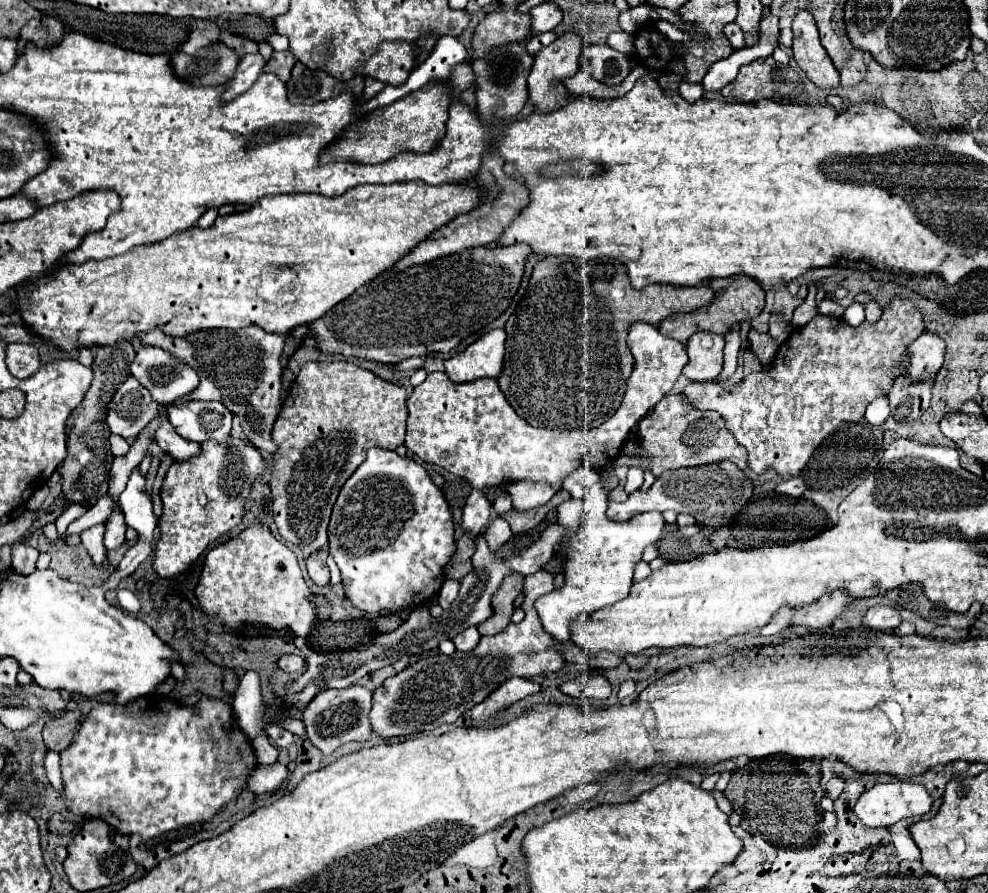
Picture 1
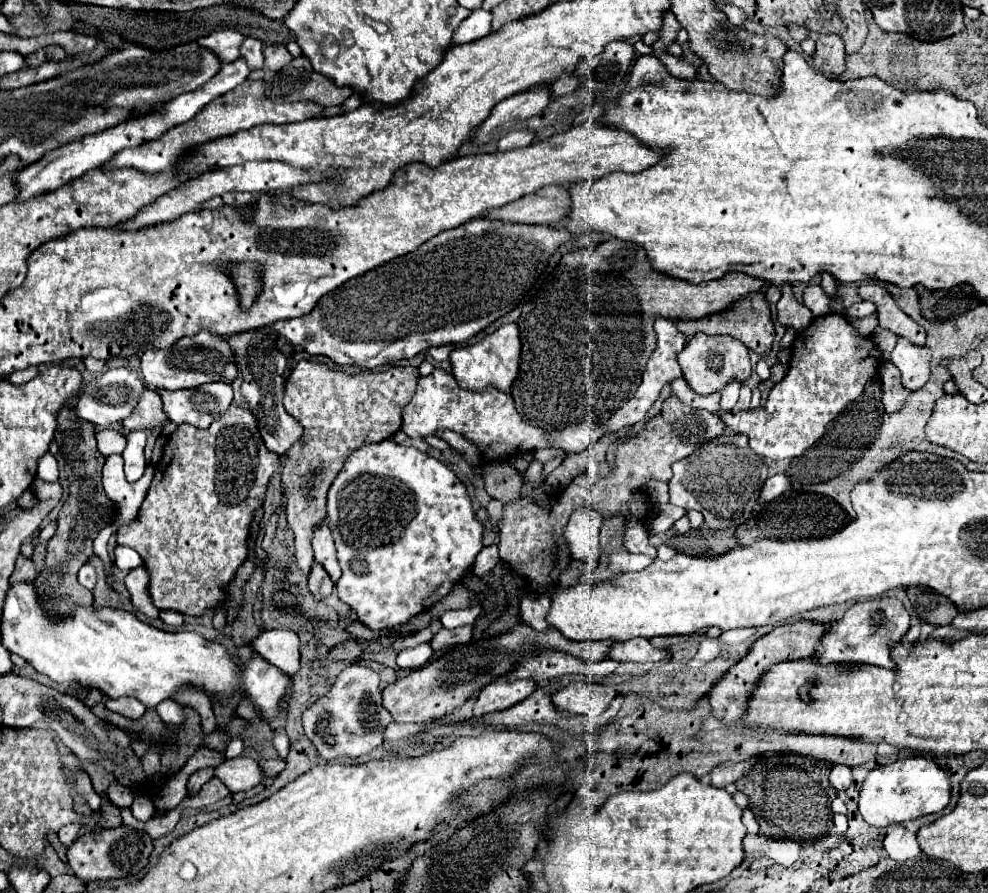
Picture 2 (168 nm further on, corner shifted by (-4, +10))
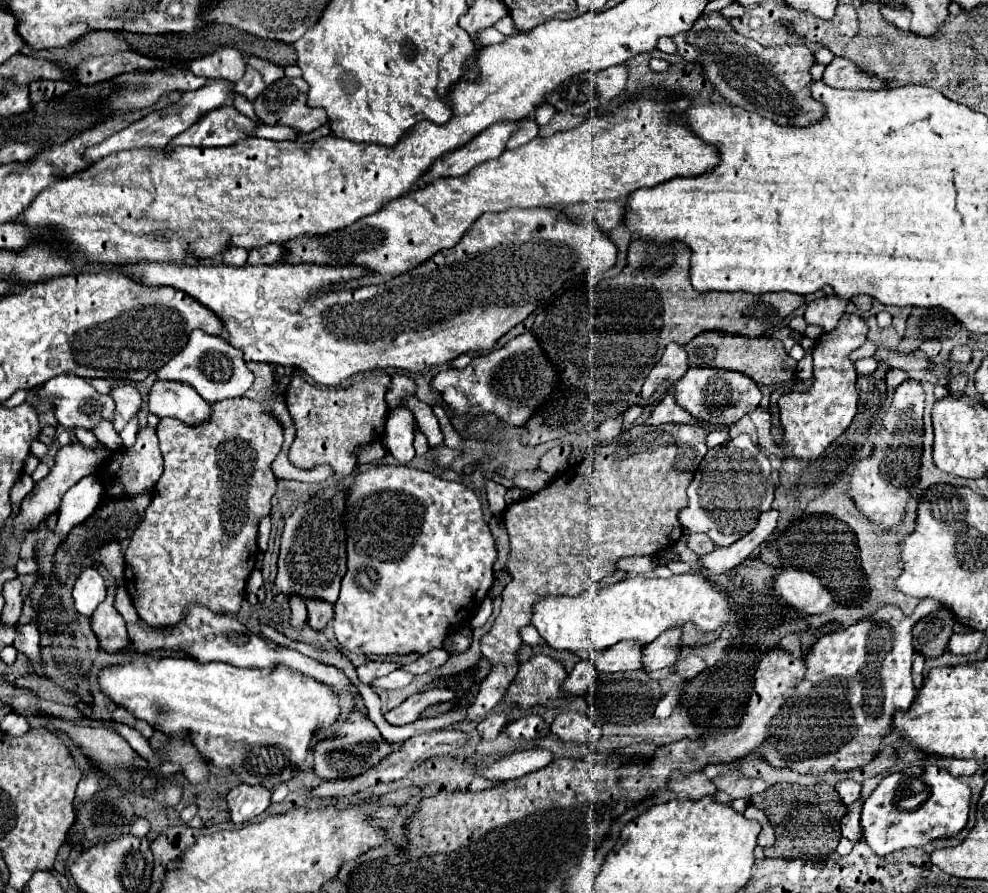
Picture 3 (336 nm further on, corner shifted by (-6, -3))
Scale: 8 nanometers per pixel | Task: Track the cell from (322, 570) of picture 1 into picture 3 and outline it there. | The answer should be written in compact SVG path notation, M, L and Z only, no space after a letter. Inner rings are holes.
M310 598L306 602L306 608L308 608L308 624L314 630L322 630L328 624L328 620L332 618L332 614L334 614L332 604L328 604L324 600L316 600L316 598Z

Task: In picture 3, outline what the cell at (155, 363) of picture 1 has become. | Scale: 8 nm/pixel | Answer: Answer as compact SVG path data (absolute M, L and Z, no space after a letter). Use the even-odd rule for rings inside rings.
M194 330L188 344L158 370L158 380L190 384L206 402L220 402L226 398L244 396L244 392L254 382L254 374L246 368L242 352L236 350L228 340Z

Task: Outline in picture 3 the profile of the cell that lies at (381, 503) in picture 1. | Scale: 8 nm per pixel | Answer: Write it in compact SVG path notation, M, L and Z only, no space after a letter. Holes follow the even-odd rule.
M368 464L366 470L360 472L352 480L346 496L348 498L346 498L346 510L344 510L344 528L346 528L346 548L348 548L348 572L342 580L340 598L334 604L334 634L336 634L338 642L348 652L354 652L354 654L410 654L410 652L426 654L432 648L440 648L444 644L444 638L448 636L450 628L472 618L474 610L486 598L486 594L494 582L492 564L496 560L496 546L494 546L490 528L482 518L482 510L480 510L480 502L478 502L476 494L458 482L442 480L442 478L438 478L430 472L418 470L418 468Z

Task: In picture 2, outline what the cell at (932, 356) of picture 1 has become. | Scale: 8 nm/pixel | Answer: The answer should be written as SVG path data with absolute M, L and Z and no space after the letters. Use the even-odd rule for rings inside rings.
M898 337L890 361L902 373L902 385L910 391L918 391L930 377L930 349L912 345L908 339Z

